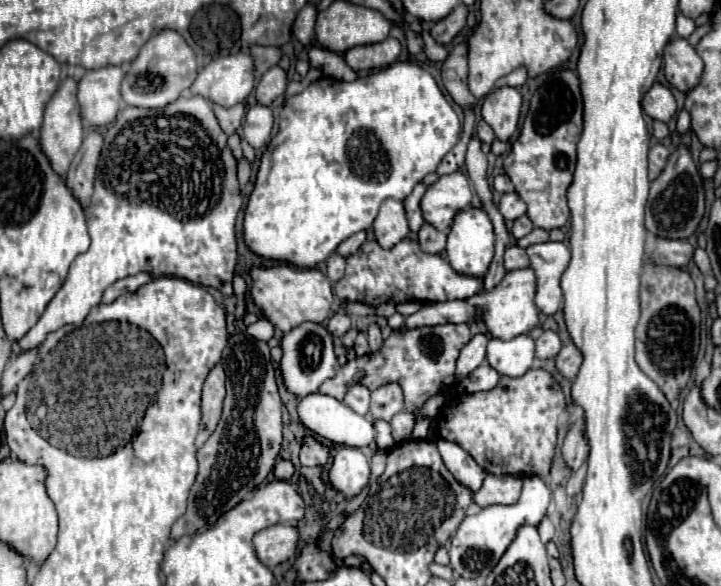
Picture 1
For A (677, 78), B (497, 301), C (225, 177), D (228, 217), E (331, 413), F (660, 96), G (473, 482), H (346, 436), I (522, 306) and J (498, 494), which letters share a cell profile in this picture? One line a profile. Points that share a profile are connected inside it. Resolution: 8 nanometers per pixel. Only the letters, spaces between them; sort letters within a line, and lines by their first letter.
A
B I
C D
E H
F
G
J

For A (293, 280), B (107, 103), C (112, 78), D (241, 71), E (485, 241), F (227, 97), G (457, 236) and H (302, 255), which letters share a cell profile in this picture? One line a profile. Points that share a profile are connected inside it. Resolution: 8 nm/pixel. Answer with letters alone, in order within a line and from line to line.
A
B C
D F
E G
H

